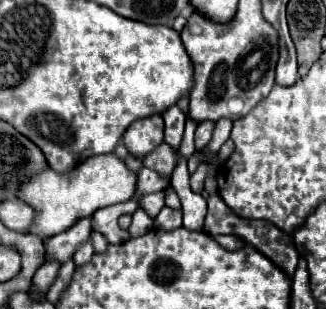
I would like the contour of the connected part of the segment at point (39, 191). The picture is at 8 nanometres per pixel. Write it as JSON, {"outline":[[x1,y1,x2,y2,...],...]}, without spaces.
{"outline":[[95,155,87,157,73,173,59,175,53,169,47,169,45,173,37,173,29,185,21,187,19,199,27,201,31,207,37,209,35,223,31,227,31,233,41,237,53,237,65,229,69,229,77,219,95,213,101,207,115,205,121,201,127,201,135,193,135,181,137,173,129,171,125,163,115,155]]}

